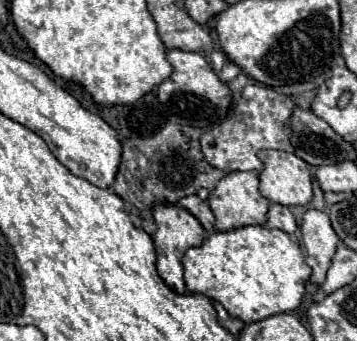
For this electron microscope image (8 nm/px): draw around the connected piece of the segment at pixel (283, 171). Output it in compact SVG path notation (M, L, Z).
M261 150L265 168L259 174L259 190L271 202L283 206L305 206L313 196L311 170L299 156L281 150Z

